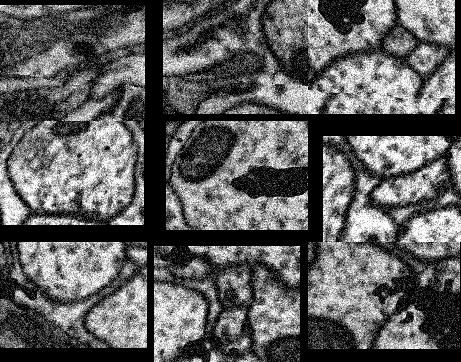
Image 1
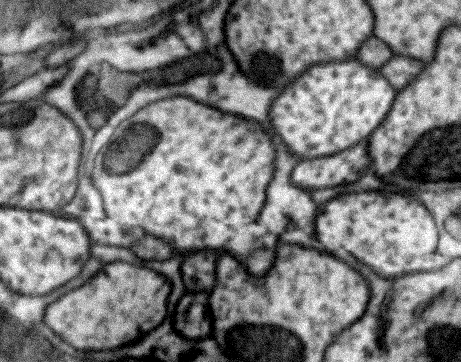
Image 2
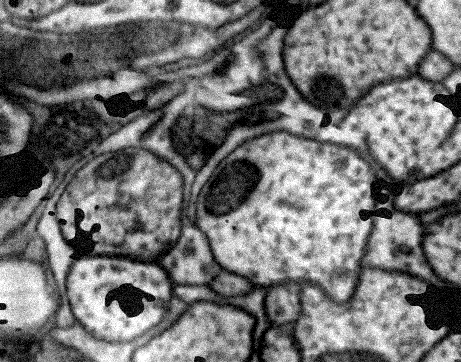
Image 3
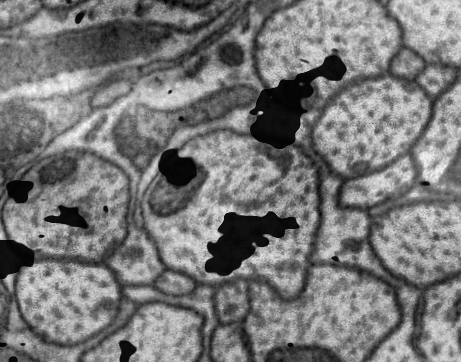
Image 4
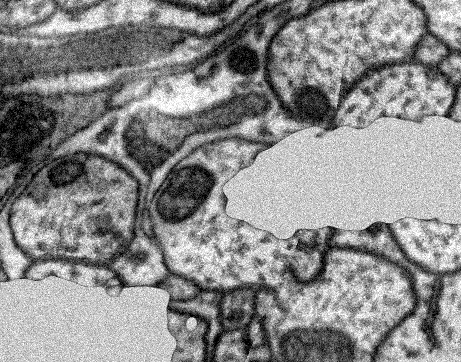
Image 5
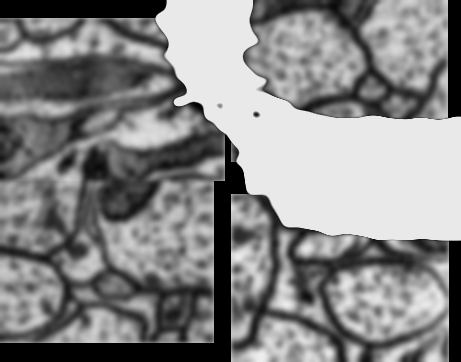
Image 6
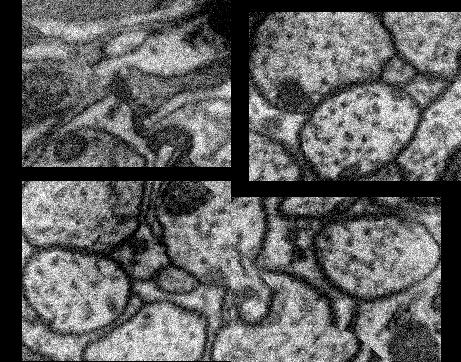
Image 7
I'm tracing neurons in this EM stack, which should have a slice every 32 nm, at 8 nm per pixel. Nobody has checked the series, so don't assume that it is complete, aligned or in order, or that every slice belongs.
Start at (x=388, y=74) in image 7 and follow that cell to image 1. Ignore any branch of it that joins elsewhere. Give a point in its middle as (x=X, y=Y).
(x=397, y=43)

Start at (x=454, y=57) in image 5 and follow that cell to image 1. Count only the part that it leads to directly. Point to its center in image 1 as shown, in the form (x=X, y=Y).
(x=425, y=59)

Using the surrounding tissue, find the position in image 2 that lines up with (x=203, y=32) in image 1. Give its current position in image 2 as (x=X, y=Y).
(x=165, y=27)

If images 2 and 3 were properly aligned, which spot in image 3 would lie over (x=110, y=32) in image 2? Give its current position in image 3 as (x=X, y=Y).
(x=170, y=68)

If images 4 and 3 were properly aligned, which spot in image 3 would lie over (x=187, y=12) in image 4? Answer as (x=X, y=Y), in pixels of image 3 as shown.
(x=216, y=9)

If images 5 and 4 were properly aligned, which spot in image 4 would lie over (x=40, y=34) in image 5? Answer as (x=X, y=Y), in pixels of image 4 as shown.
(x=27, y=34)

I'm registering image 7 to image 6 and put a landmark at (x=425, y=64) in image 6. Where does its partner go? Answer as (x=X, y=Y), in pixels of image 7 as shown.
(x=451, y=45)

